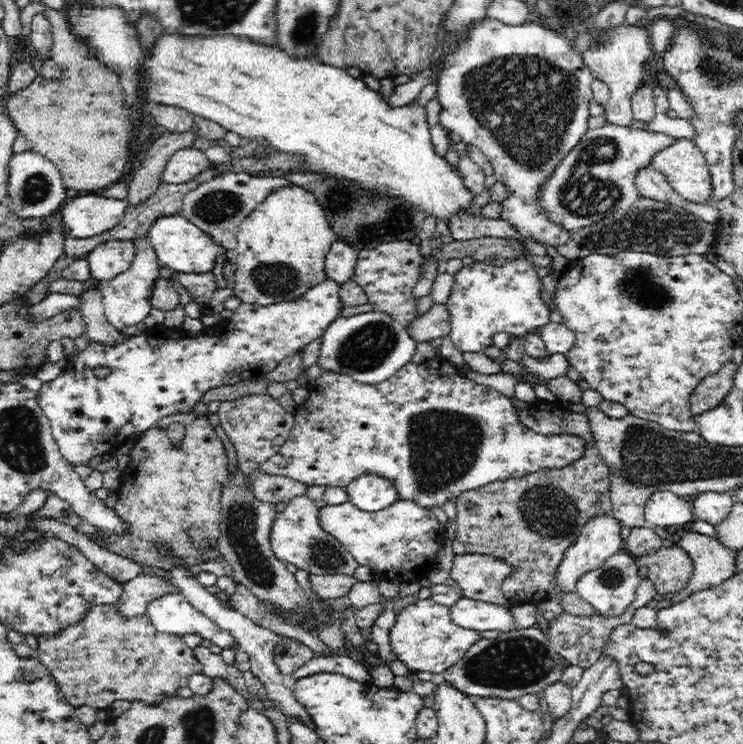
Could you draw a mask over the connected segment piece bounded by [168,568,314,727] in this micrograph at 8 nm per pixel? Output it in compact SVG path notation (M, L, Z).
M174 568L174 570L168 571L168 576L171 582L179 588L179 592L186 597L186 600L197 611L209 617L209 620L213 621L220 629L226 629L233 634L240 648L250 657L250 665L252 665L250 672L267 687L268 699L274 702L278 711L284 713L287 717L294 717L306 723L306 725L314 727L309 714L306 713L302 705L296 701L296 696L293 694L292 690L286 689L286 686L284 686L284 676L280 673L276 663L274 663L274 647L278 646L280 640L288 640L288 636L280 636L276 634L276 632L273 632L273 630L258 627L253 620L240 614L230 604L223 603L214 595L212 589L203 587L196 577L190 575L189 568L185 568L185 570L183 570L183 568Z

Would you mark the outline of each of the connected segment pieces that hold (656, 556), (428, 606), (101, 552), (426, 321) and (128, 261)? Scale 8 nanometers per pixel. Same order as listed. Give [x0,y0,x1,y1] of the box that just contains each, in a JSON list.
[[634,544,693,595],[390,598,481,677],[28,517,146,584],[406,303,451,342],[86,241,134,282]]

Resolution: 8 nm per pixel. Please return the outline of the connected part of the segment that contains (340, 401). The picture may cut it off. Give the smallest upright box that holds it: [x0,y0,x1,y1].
[259,356,583,508]

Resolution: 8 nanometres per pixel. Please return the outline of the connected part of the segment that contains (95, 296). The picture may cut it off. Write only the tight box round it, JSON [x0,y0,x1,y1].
[79,288,123,345]

